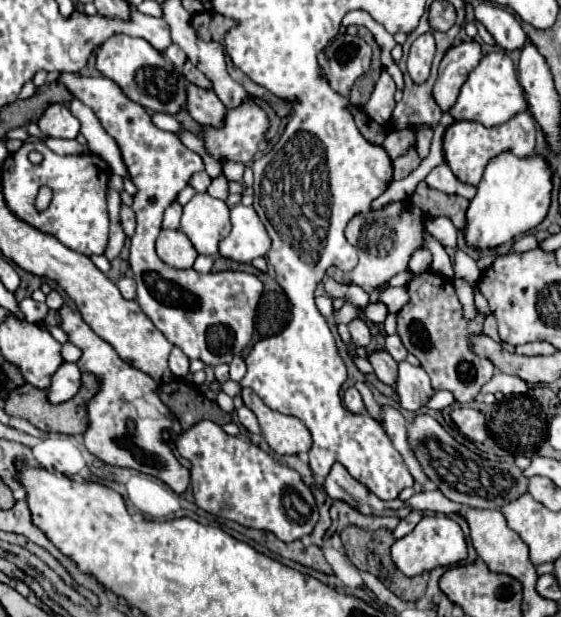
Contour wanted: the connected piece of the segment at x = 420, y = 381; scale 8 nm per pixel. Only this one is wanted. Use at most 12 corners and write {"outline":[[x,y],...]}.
{"outline":[[399,363],[397,393],[407,411],[433,395],[425,369]]}

